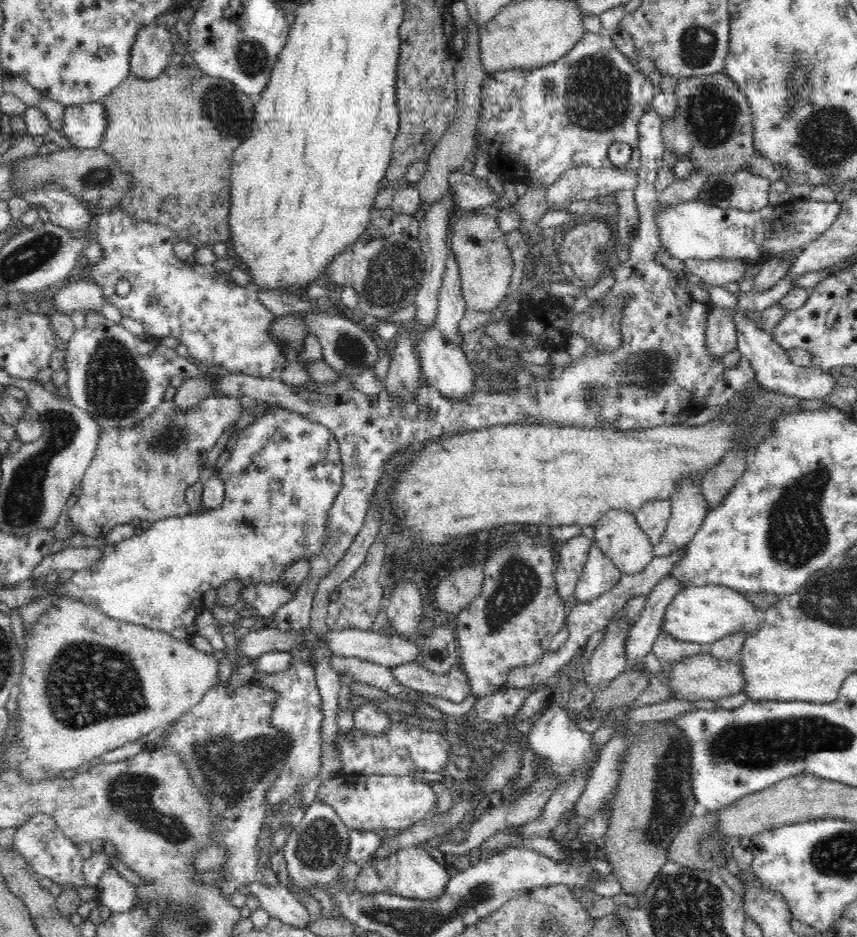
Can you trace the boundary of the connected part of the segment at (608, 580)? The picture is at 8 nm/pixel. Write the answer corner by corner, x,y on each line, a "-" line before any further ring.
597,545
591,546
588,561
573,592
576,603
584,604
600,598
616,584
617,580
620,580
620,576
620,571
604,552
601,552

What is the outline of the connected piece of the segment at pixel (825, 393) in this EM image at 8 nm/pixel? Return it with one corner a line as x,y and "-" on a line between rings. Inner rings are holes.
734,309
737,330
737,347
741,356
745,356
751,364
751,368
756,370
756,384
764,391
776,391
792,397
795,400
824,400
832,394
836,386
835,378
831,373
824,372
814,365
807,367
796,367
792,364
788,353
782,348
768,332
764,332
754,321
747,318
745,313

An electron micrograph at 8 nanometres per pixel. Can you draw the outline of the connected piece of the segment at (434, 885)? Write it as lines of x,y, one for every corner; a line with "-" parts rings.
421,845
396,851
386,858
361,865
361,870
352,883
357,888
356,893
361,896
385,894
425,900
441,896
448,879
448,872
440,855

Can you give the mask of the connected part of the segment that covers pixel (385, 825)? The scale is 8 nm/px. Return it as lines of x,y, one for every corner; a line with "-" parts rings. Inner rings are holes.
342,772
337,777
323,782
322,786
317,799
329,804
349,830
373,831
393,828
401,831
426,818
430,811
435,812
434,808
438,802
438,795
432,785
415,778
413,774
367,777

